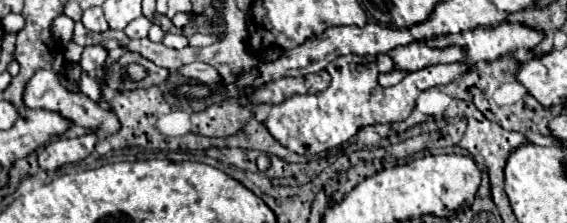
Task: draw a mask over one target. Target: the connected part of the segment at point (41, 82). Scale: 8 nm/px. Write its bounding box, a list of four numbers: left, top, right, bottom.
[24,70,120,134]

